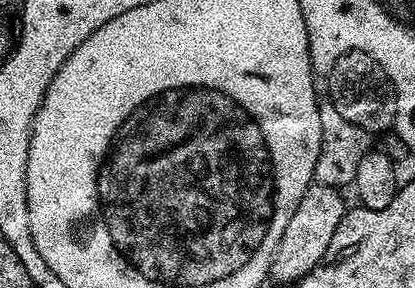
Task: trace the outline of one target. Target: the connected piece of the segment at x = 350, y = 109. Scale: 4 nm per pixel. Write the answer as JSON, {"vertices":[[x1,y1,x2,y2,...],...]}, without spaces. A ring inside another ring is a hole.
{"vertices":[[347,52,333,66,333,70,326,73,329,103,335,107,337,114,359,128,364,128,369,134,383,132,392,127,397,119,397,101,395,87,385,74,382,64,378,64,372,56,364,52]]}

